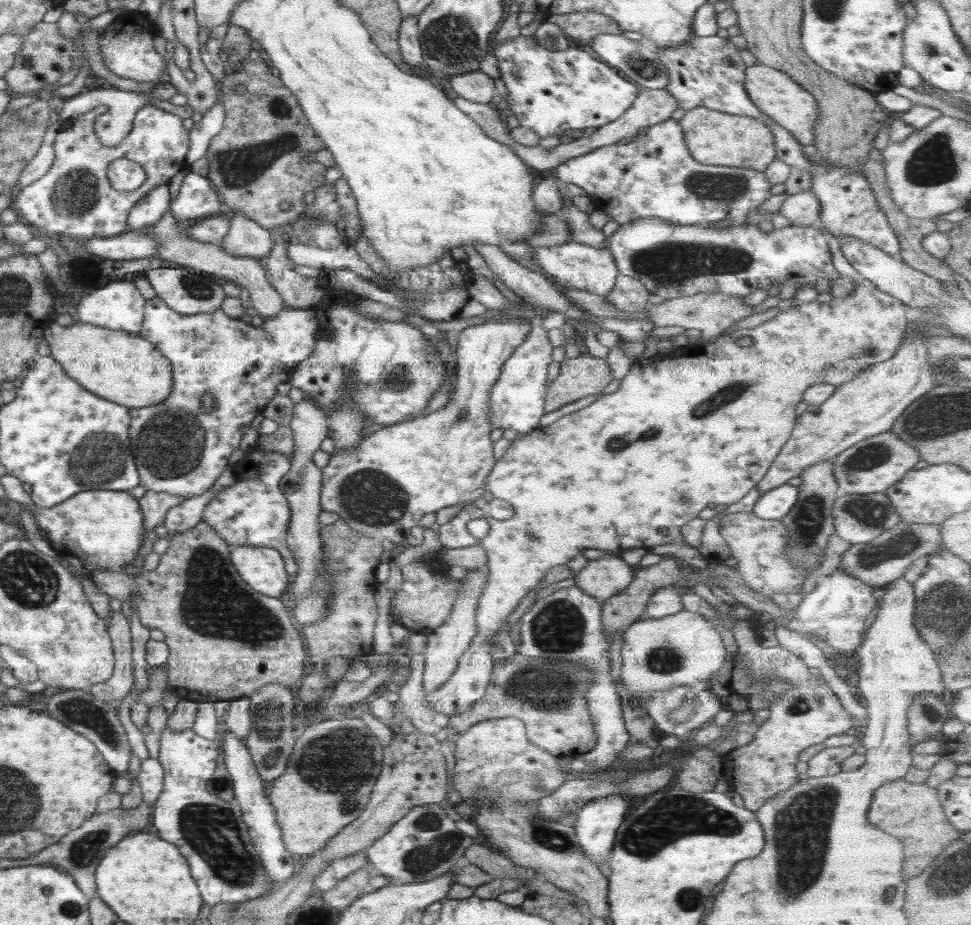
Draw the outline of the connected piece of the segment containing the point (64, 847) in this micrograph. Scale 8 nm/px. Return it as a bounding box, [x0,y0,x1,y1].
[26,802,153,896]

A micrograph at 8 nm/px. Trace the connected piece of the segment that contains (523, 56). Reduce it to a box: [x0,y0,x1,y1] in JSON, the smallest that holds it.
[490,36,642,138]

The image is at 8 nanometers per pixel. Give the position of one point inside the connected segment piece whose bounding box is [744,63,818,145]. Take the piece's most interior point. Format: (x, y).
(777, 95)

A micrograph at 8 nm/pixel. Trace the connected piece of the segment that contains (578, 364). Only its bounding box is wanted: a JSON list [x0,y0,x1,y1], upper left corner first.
[544,353,612,412]

